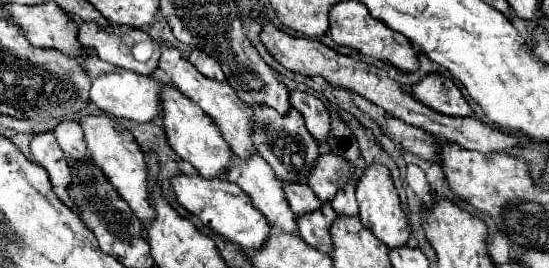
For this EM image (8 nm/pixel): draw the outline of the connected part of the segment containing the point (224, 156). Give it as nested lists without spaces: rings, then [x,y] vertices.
[[[175,86],[165,88],[163,92],[163,126],[167,134],[167,144],[183,160],[187,160],[197,170],[197,174],[201,174],[201,178],[225,178],[233,156],[229,144],[225,144],[217,124],[213,124],[213,120],[205,116],[205,112],[197,104],[193,104],[193,100],[183,96]]]

